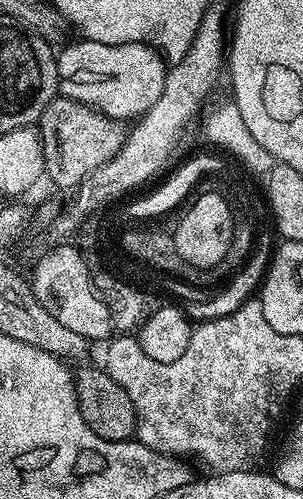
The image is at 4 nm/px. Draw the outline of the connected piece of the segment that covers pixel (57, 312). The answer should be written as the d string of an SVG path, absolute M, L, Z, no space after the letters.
M53 244L36 261L32 269L30 284L36 301L46 307L58 323L62 323L70 331L82 335L90 343L107 342L113 336L114 326L107 303L96 292L88 274L83 255L73 245Z

